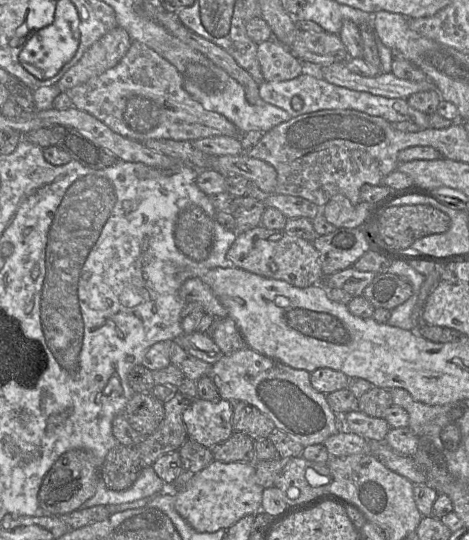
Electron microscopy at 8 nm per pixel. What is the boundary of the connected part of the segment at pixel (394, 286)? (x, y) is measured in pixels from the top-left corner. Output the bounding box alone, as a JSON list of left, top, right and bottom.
[363,272,412,310]

